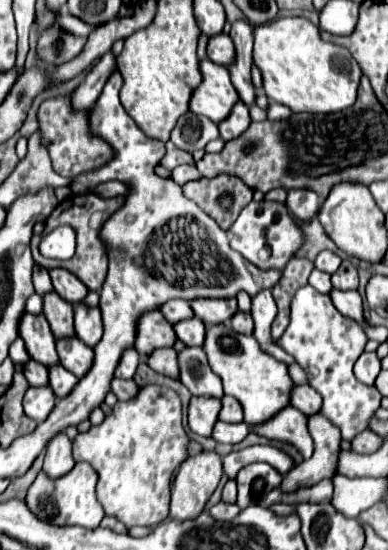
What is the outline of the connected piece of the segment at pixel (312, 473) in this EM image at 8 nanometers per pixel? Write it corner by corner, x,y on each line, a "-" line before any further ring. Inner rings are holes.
314,413
308,417
308,431
314,439
314,455
300,465
296,465
284,479
282,479
282,491
292,493
300,487
312,487
320,479
332,479
336,473
334,461
338,459
340,451
340,433
336,425
330,425
330,421
322,413

